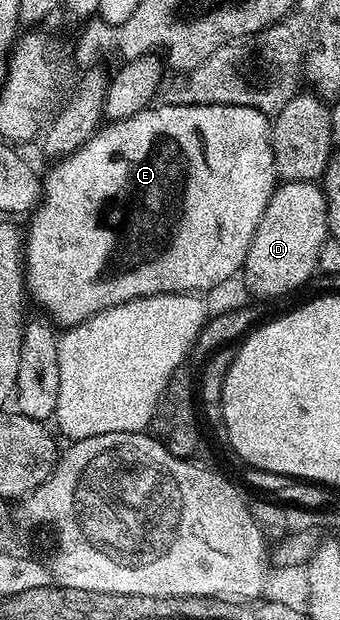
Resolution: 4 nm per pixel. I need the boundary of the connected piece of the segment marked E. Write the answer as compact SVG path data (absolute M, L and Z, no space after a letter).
M162 102L124 120L104 123L78 150L56 159L47 176L45 172L42 177L41 203L30 213L31 225L25 228L25 288L30 299L32 296L56 325L70 326L85 322L106 308L136 300L138 296L155 296L159 292L203 294L219 282L236 275L243 267L253 242L253 234L277 187L271 126L272 121L267 114L249 106L169 105Z

